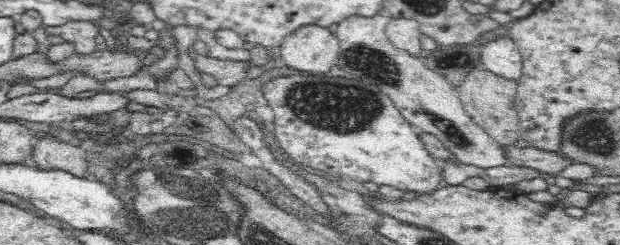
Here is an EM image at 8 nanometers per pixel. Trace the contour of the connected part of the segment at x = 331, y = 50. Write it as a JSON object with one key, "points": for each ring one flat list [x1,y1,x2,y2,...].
{"points":[[306,26,288,34,279,46,280,59,288,69,327,74,340,54,332,28]]}

